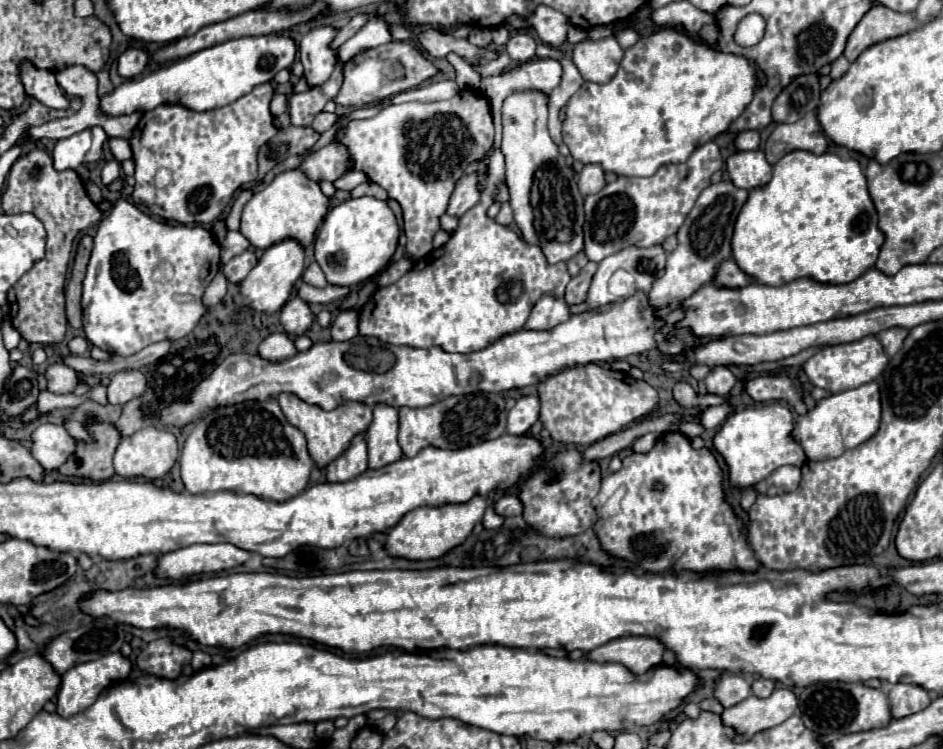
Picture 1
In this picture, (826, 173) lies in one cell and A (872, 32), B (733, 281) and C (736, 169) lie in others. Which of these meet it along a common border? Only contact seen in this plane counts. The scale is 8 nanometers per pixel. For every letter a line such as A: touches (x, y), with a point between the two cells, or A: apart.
A: apart
B: touches (743, 270)
C: touches (767, 182)

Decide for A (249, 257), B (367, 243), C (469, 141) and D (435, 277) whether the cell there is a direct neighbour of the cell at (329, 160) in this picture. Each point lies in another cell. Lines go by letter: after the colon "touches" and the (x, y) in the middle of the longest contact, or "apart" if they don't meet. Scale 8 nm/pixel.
A: apart
B: apart
C: touches (348, 150)
D: apart

